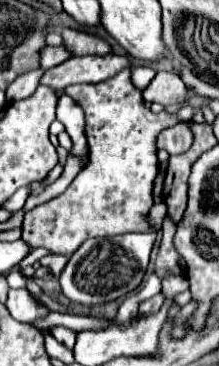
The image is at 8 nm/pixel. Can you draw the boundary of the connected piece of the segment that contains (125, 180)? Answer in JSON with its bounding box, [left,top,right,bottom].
[23,68,181,256]

